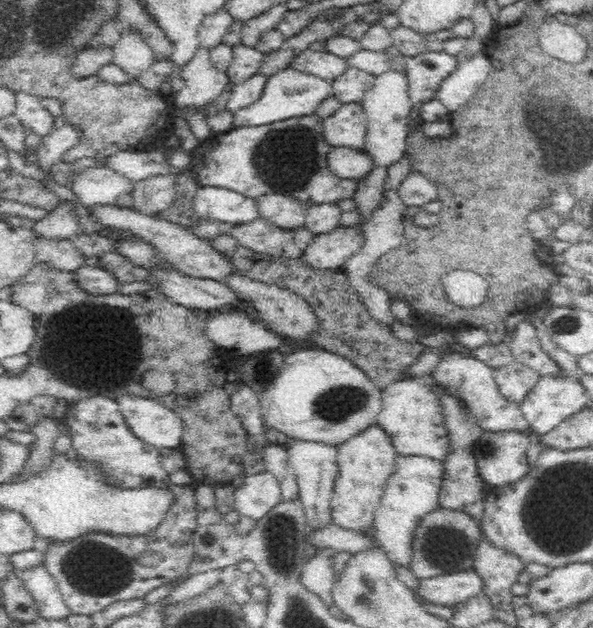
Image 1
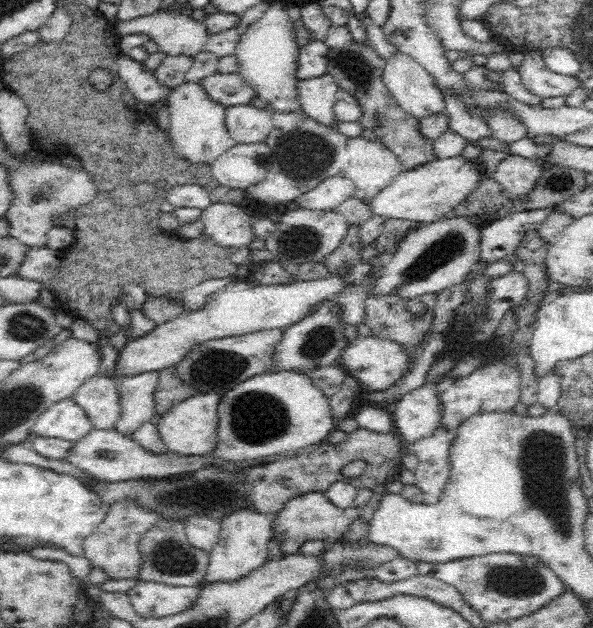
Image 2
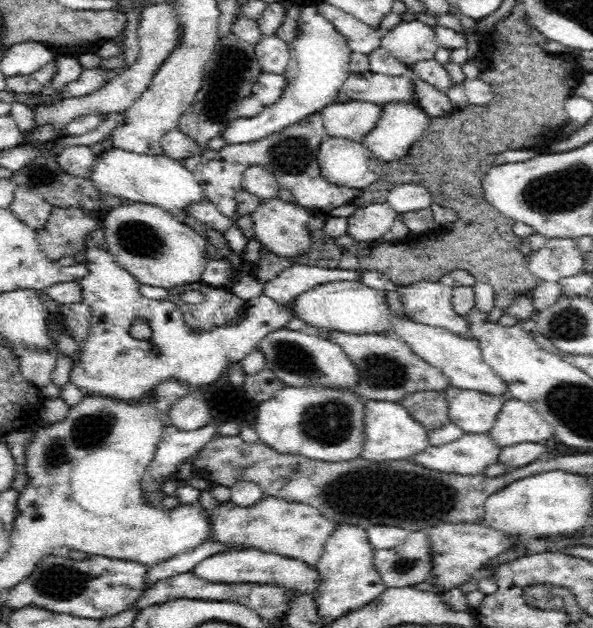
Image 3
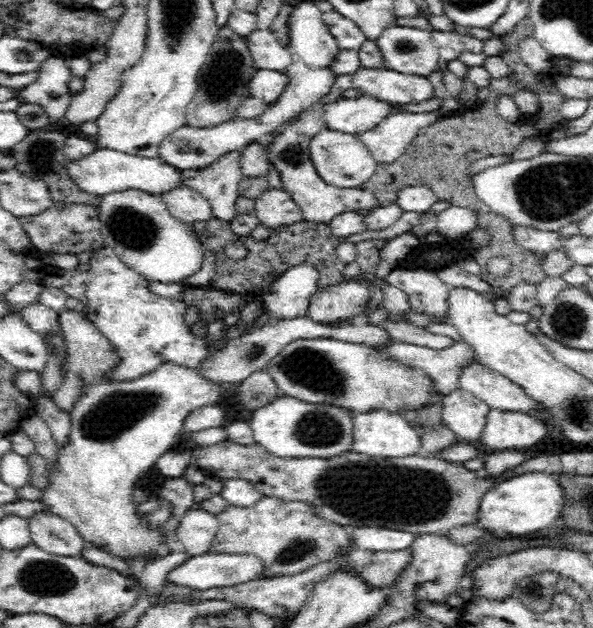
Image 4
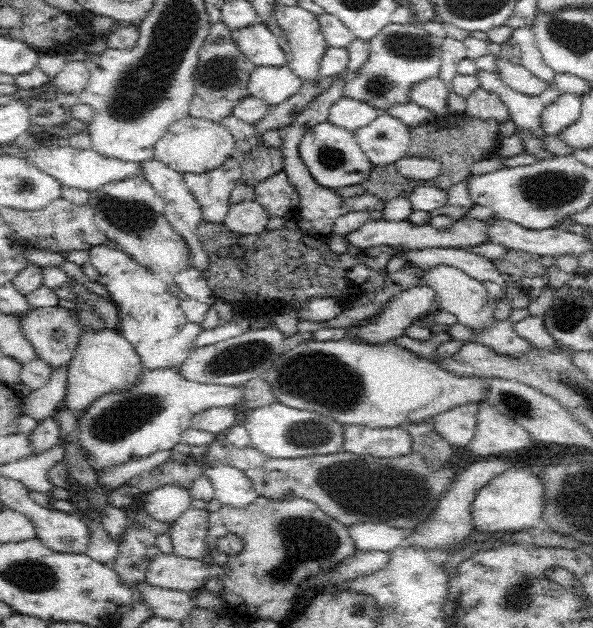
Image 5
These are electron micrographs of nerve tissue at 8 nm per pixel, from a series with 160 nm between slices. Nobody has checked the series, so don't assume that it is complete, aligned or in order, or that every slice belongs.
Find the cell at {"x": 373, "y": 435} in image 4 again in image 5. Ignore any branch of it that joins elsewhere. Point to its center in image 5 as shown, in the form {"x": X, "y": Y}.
{"x": 388, "y": 441}

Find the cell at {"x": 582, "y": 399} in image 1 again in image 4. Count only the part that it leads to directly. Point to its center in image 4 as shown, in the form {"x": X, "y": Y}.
{"x": 505, "y": 430}

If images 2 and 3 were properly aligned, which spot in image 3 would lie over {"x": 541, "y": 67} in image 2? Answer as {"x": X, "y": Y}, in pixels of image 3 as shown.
{"x": 51, "y": 67}

